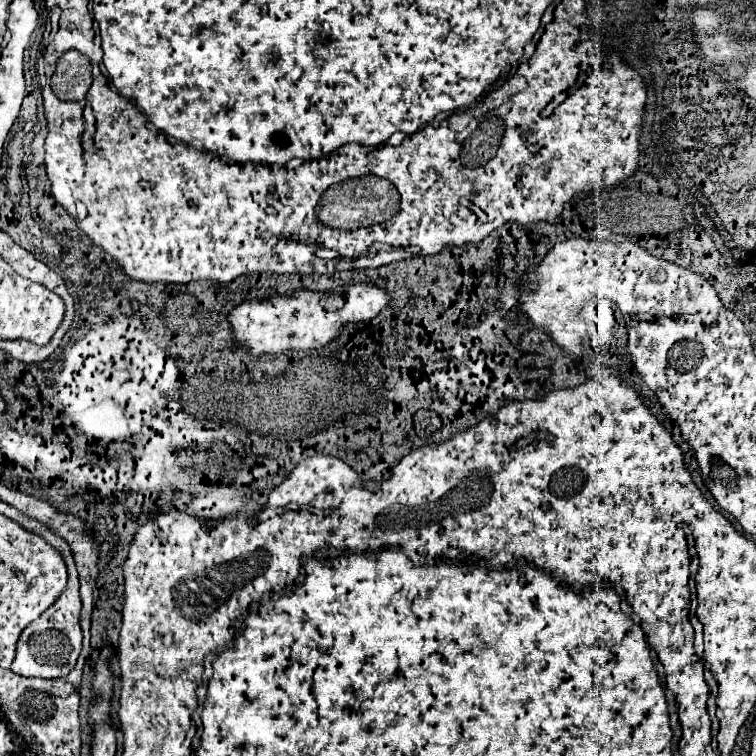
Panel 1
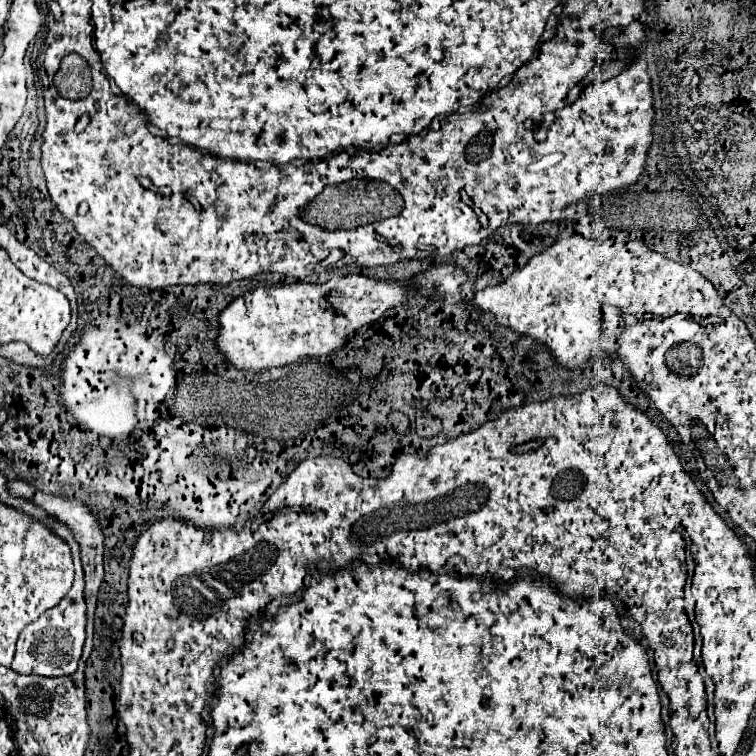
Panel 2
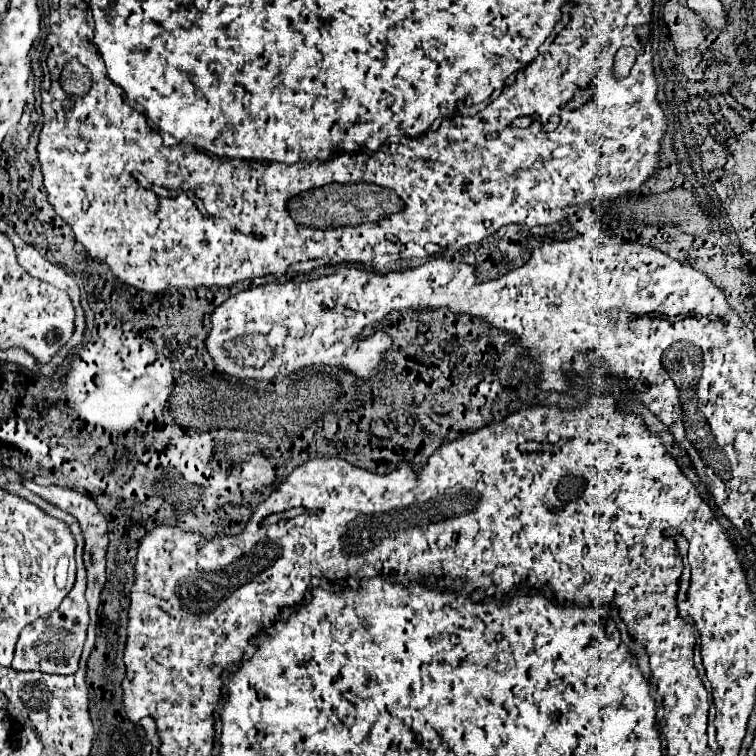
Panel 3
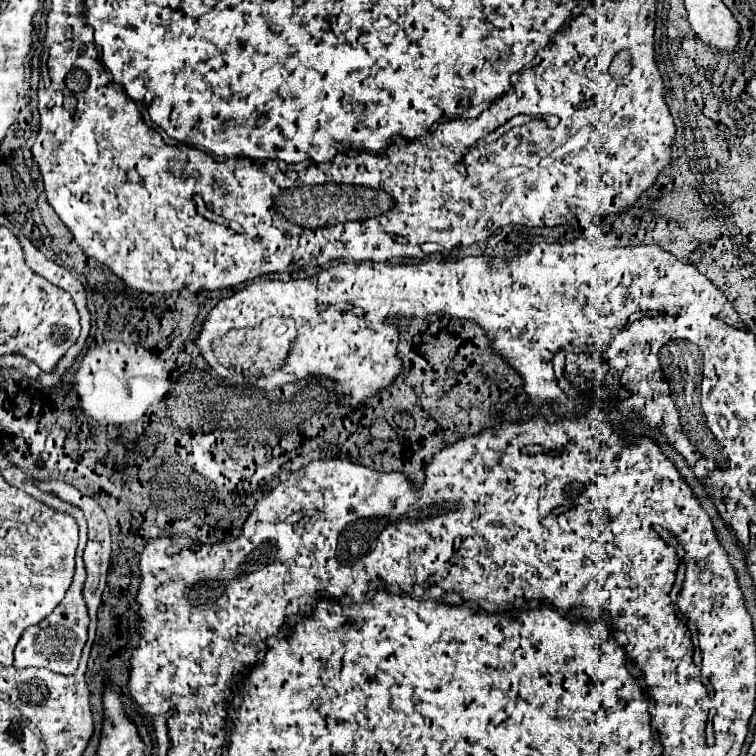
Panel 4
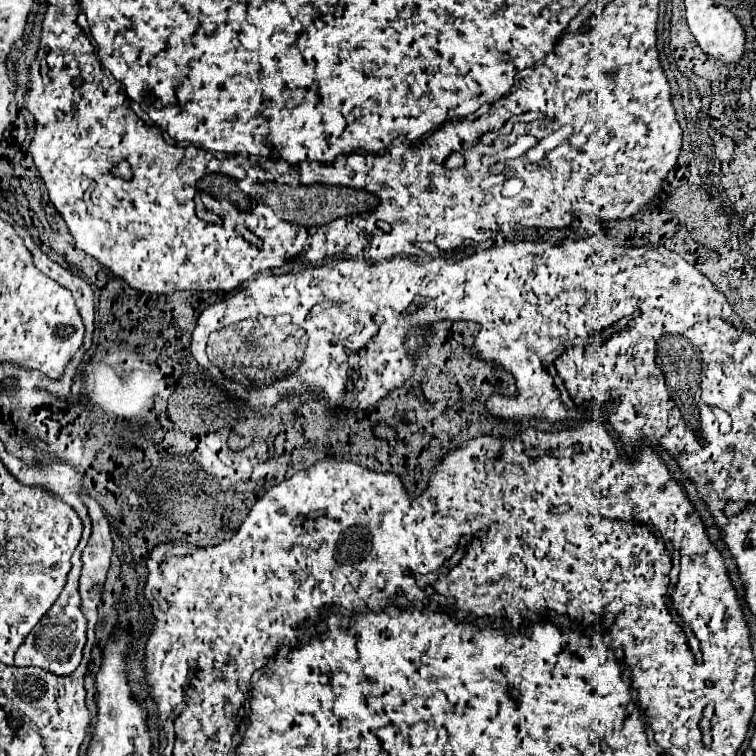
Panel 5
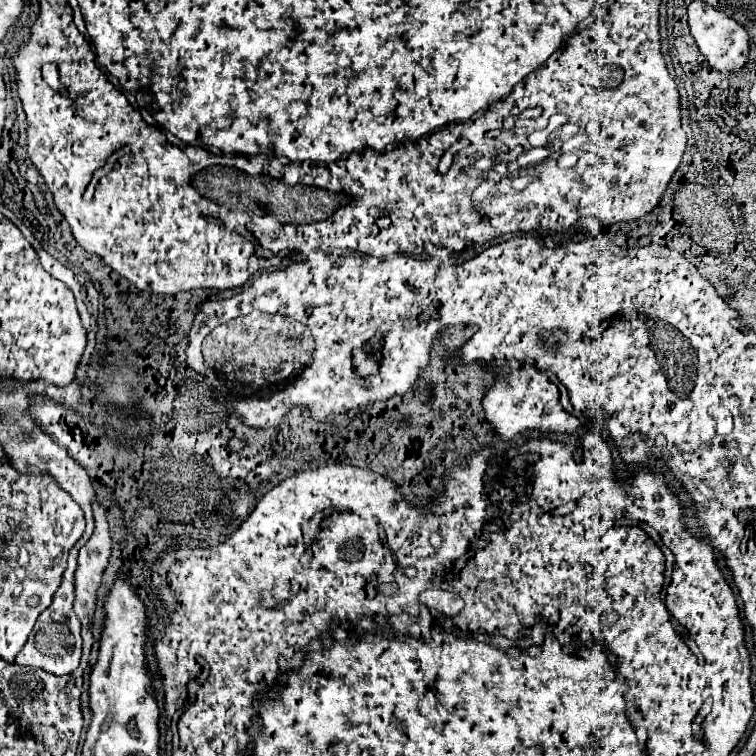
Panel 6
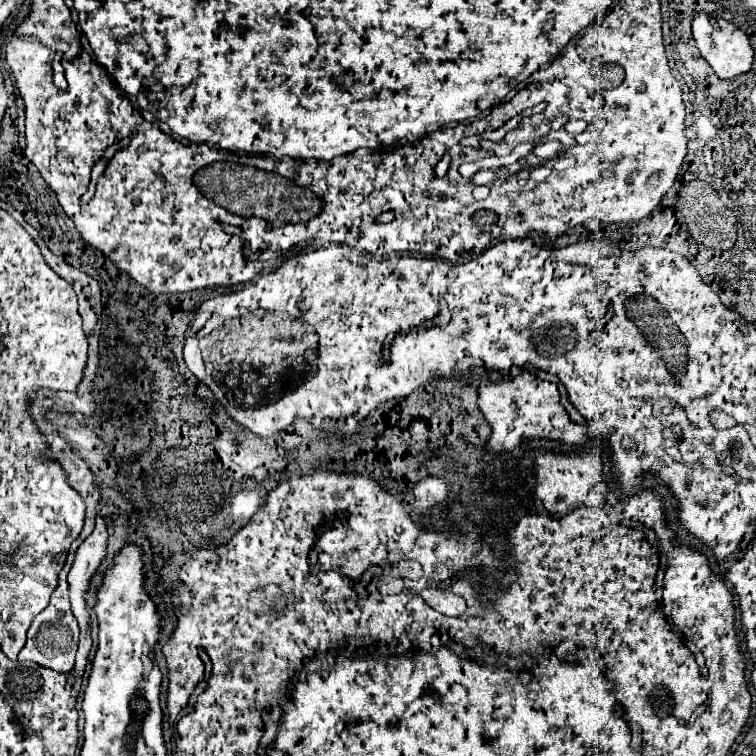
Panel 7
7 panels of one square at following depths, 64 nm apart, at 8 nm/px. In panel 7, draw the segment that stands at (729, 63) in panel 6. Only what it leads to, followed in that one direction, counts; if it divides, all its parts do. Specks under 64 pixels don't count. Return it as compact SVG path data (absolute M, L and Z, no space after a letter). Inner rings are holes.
M696 14L692 22L692 34L696 40L696 46L702 54L702 58L712 66L712 70L722 80L734 80L736 76L742 76L750 72L754 62L754 52L750 48L750 42L742 30L738 30L734 24L728 24L724 20L712 18L708 14Z

